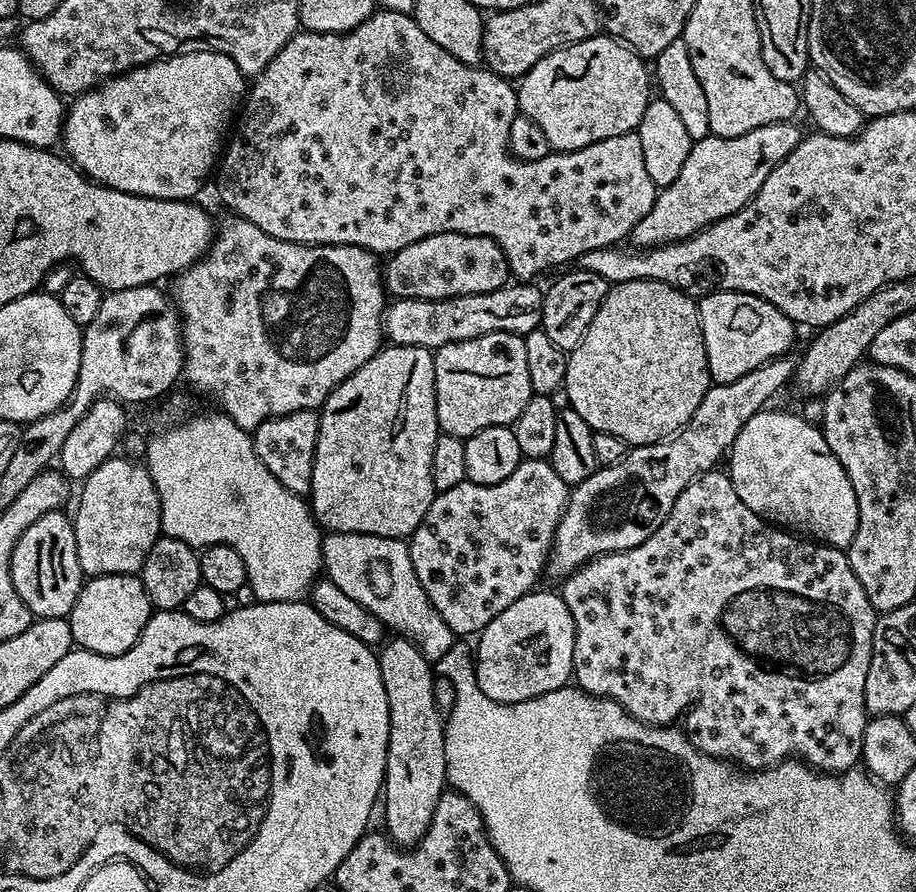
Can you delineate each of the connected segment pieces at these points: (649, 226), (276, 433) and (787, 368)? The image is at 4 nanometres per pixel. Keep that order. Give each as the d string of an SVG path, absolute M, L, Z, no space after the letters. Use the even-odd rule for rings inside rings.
M783 120L770 126L758 126L758 130L750 130L746 134L738 134L734 138L722 138L721 136L708 135L706 138L693 143L686 163L674 182L670 182L668 188L659 189L656 193L654 206L650 206L650 214L634 226L630 240L637 249L656 248L659 244L673 244L679 240L688 240L708 228L714 222L742 210L758 194L762 182L770 178L770 170L798 146L802 139L802 131L792 120Z
M298 410L294 414L270 418L251 433L254 450L258 458L262 458L266 470L270 470L270 474L274 474L274 478L278 478L278 482L282 482L286 490L299 496L307 497L312 490L312 471L319 425L319 411Z
M788 354L779 356L777 360L758 366L758 370L750 370L750 374L742 374L742 378L738 378L732 384L712 384L702 398L698 410L694 410L694 418L690 418L687 426L675 436L659 440L657 444L629 447L625 456L614 462L614 466L597 467L596 472L590 474L590 478L586 478L586 482L575 485L569 491L568 505L565 506L556 527L552 553L548 556L546 565L547 575L567 578L582 565L591 562L595 556L630 550L646 542L646 538L650 538L650 534L654 534L654 530L658 530L658 526L666 522L674 502L678 502L678 494L682 494L682 490L686 490L686 486L690 486L690 482L697 480L703 472L713 471L719 465L716 463L719 462L720 456L722 460L729 455L732 443L738 438L742 426L750 422L754 414L765 411L769 407L768 399L775 392L782 391L787 380L789 383L795 377L797 361L791 360L792 358Z

